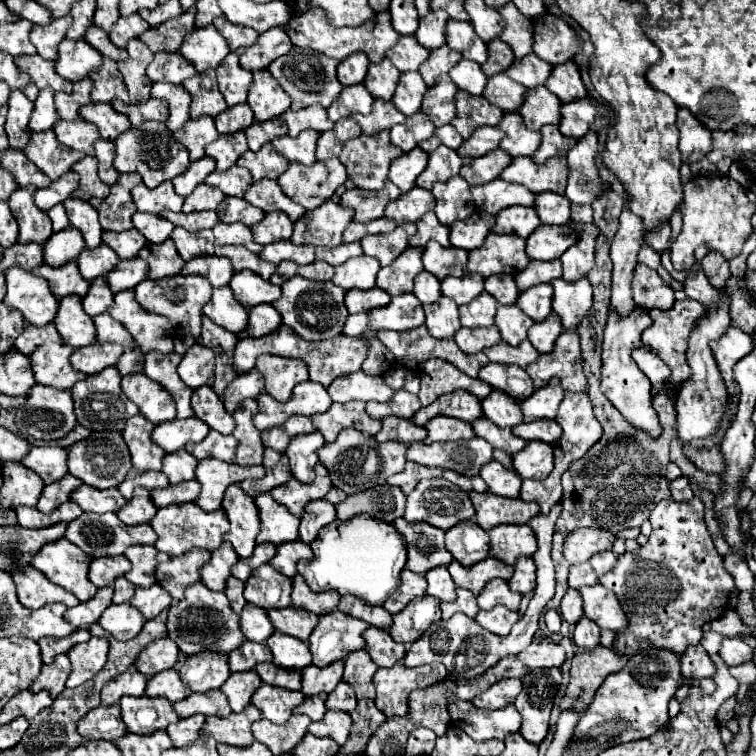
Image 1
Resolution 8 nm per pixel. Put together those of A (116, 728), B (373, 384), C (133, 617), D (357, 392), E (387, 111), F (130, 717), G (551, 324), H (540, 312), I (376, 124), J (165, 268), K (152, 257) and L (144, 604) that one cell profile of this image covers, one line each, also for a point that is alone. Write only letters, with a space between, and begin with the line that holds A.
A
B D
C
E I
F
G
H
J K
L

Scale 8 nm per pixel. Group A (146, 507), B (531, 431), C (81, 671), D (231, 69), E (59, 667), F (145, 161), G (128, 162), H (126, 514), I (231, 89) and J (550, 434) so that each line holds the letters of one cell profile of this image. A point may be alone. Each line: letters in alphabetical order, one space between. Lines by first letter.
A H
B J
C
D I
E
F G

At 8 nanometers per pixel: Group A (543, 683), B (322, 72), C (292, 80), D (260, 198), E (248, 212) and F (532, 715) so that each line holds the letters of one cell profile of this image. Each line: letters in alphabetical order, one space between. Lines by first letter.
A F
B C
D
E

